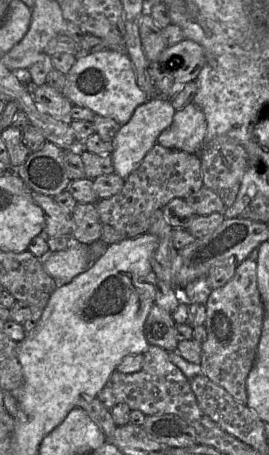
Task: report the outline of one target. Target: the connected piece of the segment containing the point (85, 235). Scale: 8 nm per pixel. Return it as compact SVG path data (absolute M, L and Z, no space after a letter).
M77 203L72 214L73 230L71 238L73 242L91 245L100 240L102 225L96 204Z

